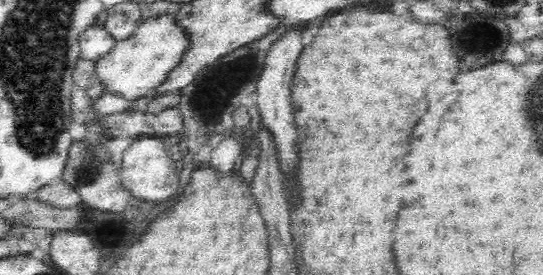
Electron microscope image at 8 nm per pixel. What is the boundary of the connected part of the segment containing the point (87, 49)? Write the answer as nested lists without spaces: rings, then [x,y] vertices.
[[[93,23],[79,37],[80,58],[97,63],[115,44],[116,41],[103,25]]]

